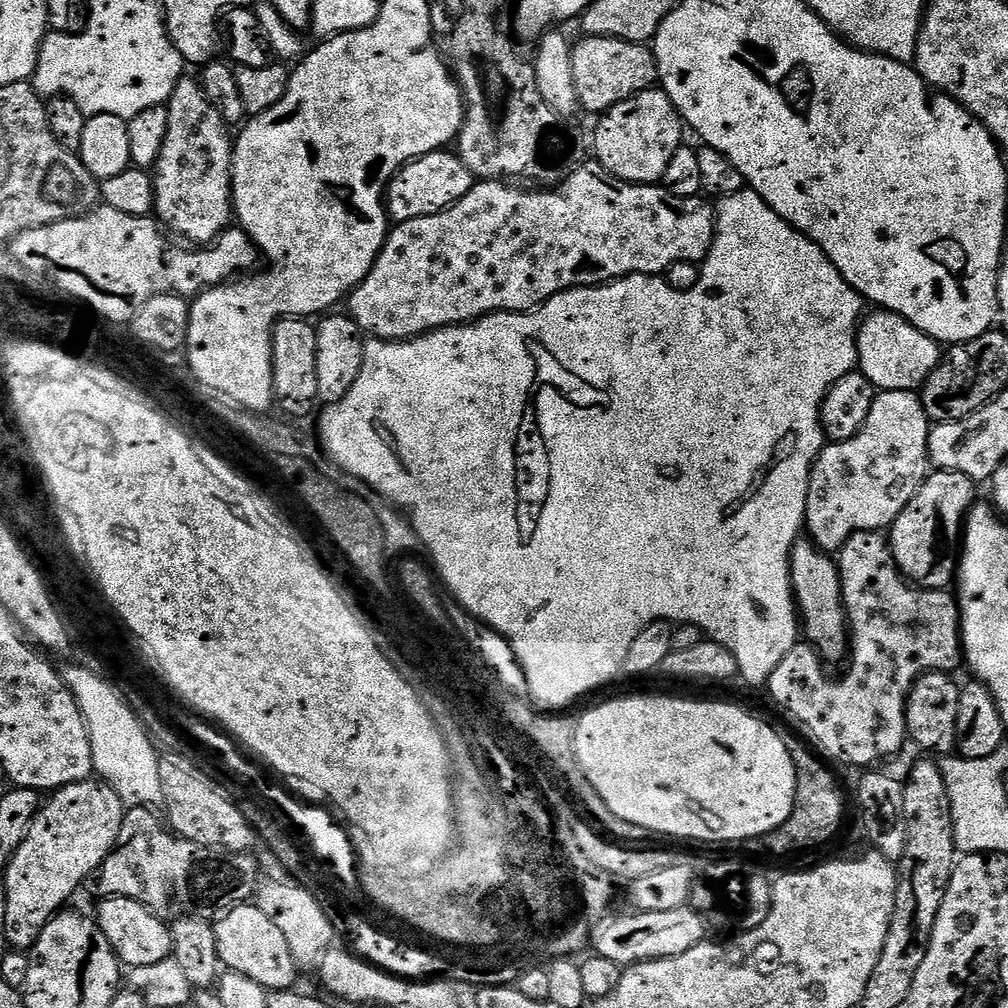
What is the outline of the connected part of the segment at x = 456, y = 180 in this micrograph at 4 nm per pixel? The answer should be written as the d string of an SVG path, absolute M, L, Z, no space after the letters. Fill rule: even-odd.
M441 150L420 156L405 164L388 183L386 193L388 215L396 224L401 224L414 218L426 218L430 214L438 214L454 202L466 198L473 183L472 172L455 151Z

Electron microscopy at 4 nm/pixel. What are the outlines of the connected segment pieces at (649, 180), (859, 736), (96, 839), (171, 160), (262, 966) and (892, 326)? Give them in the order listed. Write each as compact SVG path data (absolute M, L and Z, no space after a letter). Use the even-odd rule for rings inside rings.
M656 86L618 102L597 120L600 121L596 124L595 163L627 184L659 185L666 166L670 166L670 158L674 158L674 150L682 147L680 139L686 133L680 113L668 95Z
M883 531L855 532L839 550L838 567L844 615L848 618L850 633L848 673L841 680L824 676L826 664L820 653L807 642L797 642L790 654L782 658L778 670L770 674L766 692L772 695L778 707L785 708L808 731L807 739L815 745L821 757L868 770L879 765L876 764L879 760L898 755L906 745L906 702L916 679L928 672L952 674L962 664L960 606L951 591L926 590L905 580L894 562L892 548Z
M99 778L74 782L65 788L58 788L41 803L34 822L18 850L3 869L2 886L6 890L6 942L9 949L28 952L38 942L38 934L79 888L85 887L93 872L116 847L124 832L126 805L120 795Z
M181 78L176 83L176 88L170 94L166 105L170 126L166 126L166 142L162 142L162 154L158 158L154 169L154 183L156 185L154 212L159 223L173 237L179 238L192 246L208 246L234 220L234 209L232 207L232 149L234 147L234 136L233 133L228 133L231 132L229 125L225 124L218 114L218 110L214 110L214 106L210 104L206 94L201 90L199 79L188 79Z
M255 903L237 904L225 912L215 921L214 931L220 963L227 971L246 974L246 978L254 978L254 982L269 990L288 990L295 985L292 983L296 980L298 965L286 942L286 934L282 934Z
M869 311L860 321L856 341L859 372L870 378L870 382L882 392L916 392L923 388L926 378L930 378L930 374L939 366L942 359L942 348L937 341L918 330L906 318L893 312Z

